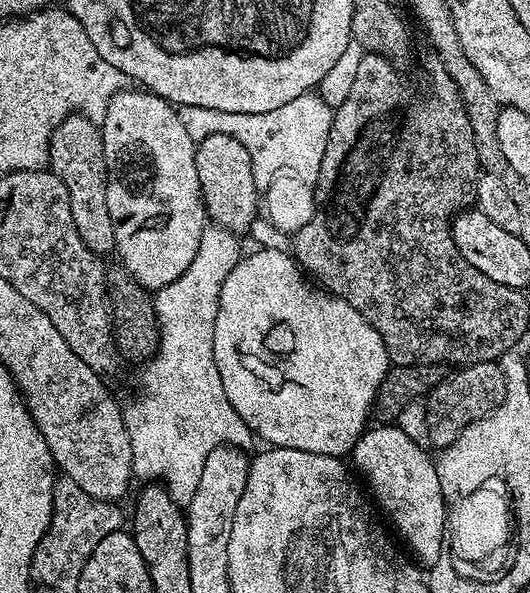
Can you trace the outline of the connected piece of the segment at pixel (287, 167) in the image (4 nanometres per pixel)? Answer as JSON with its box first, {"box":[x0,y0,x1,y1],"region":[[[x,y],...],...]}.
{"box":[177,93,334,189],"region":[[[317,93],[295,97],[295,101],[287,101],[287,105],[271,109],[271,113],[223,113],[223,109],[199,109],[199,105],[177,107],[179,121],[183,121],[183,129],[187,129],[187,137],[191,137],[194,144],[202,143],[215,133],[235,137],[235,141],[251,153],[251,169],[261,189],[281,174],[295,173],[303,180],[316,180],[333,124],[333,112],[334,108]]]}

